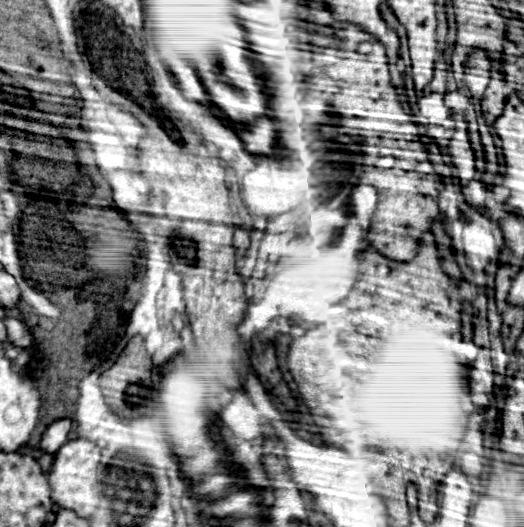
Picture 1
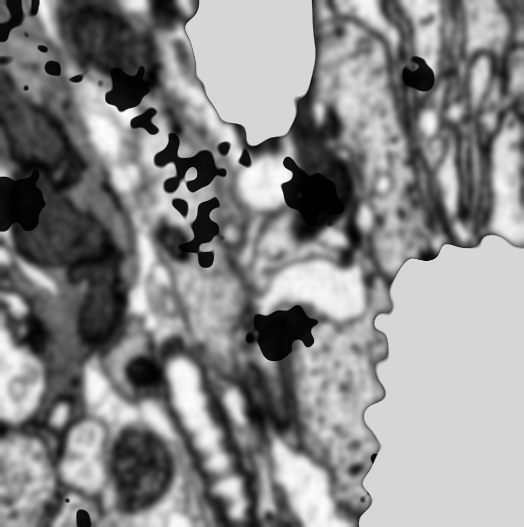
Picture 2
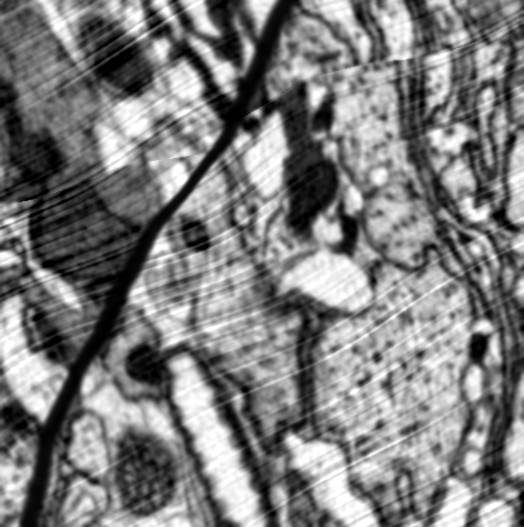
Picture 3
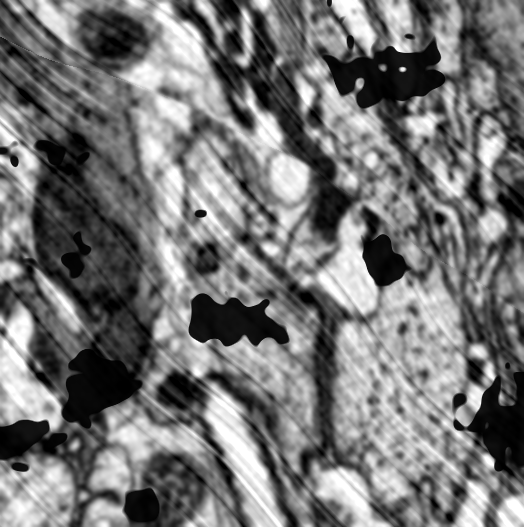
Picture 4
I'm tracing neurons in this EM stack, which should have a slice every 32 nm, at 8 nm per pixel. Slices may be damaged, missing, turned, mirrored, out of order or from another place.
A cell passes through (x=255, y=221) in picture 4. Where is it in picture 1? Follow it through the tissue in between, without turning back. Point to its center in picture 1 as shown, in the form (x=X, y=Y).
(x=242, y=239)

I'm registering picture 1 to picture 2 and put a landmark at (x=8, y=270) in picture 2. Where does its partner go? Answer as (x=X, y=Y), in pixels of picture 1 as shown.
(x=13, y=297)

